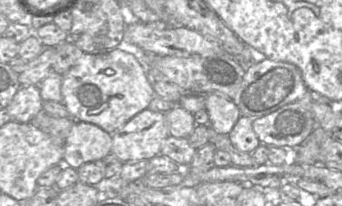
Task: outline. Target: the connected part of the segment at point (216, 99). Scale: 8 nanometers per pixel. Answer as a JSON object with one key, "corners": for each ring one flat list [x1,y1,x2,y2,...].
{"corners":[[218,92,206,95,206,110,210,126,218,133,229,135,242,116,232,99]]}

